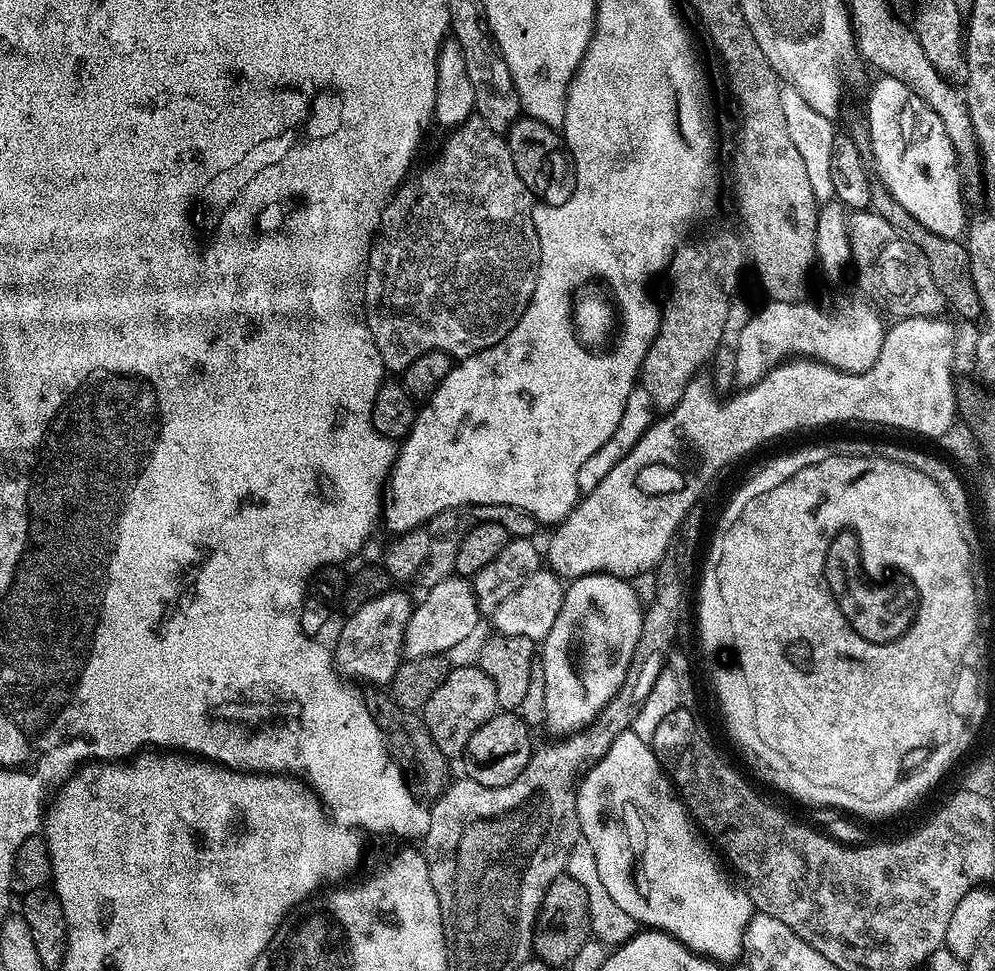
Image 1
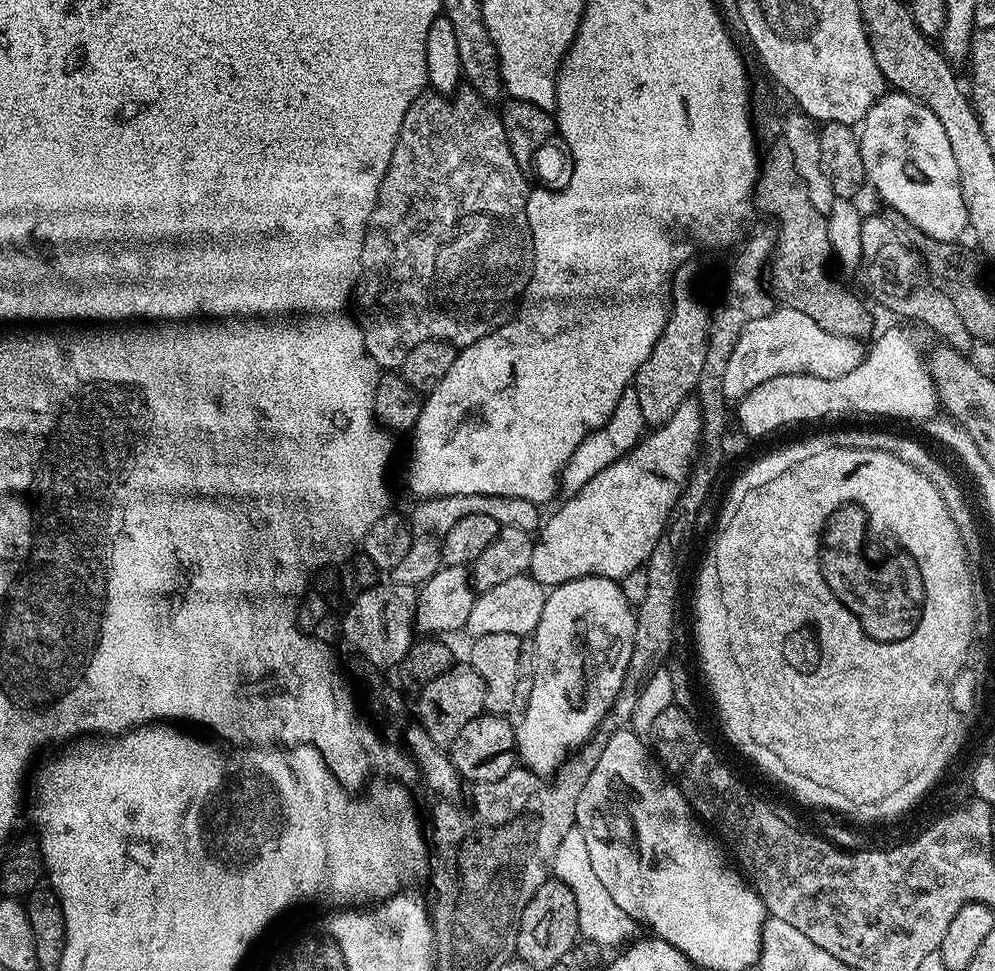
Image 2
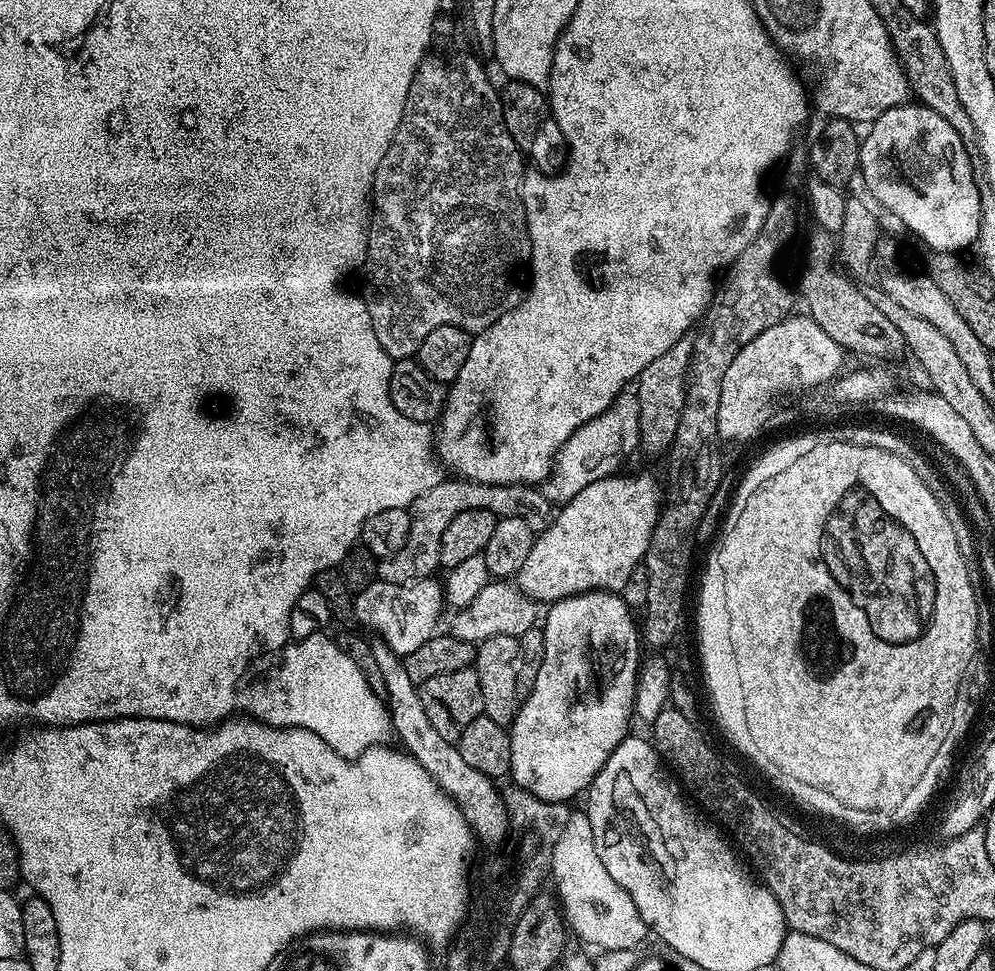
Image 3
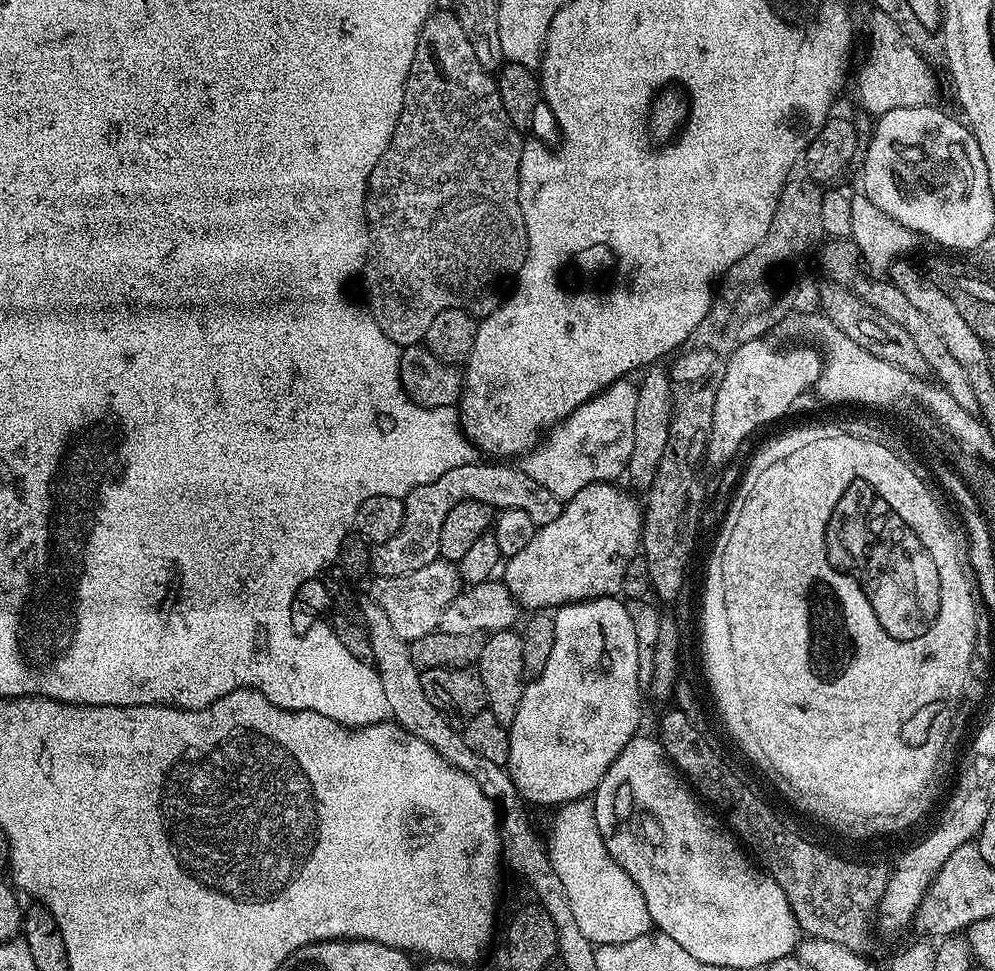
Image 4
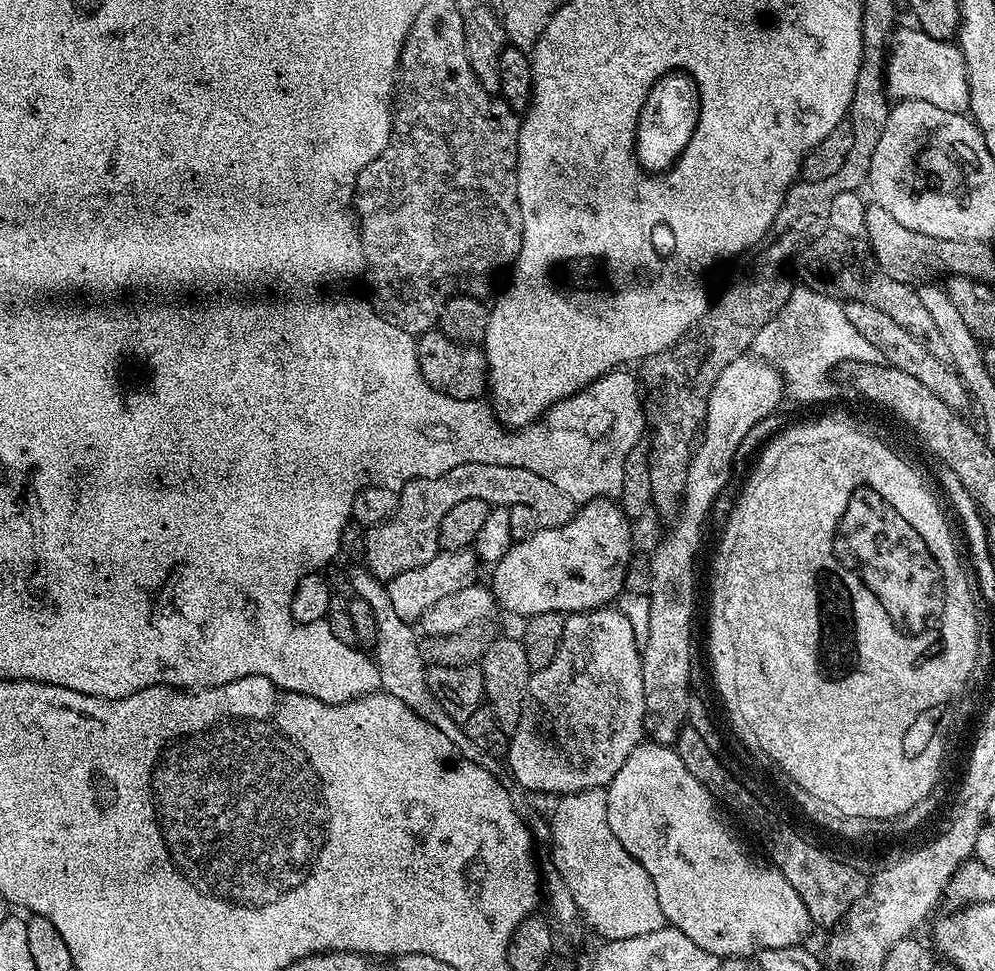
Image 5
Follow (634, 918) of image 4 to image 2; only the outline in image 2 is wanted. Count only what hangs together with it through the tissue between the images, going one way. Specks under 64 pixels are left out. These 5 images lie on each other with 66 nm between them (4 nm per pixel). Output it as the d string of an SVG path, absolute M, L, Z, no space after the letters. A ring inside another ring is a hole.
M561 850L556 856L554 867L555 879L560 880L566 886L570 886L576 895L578 902L578 922L580 926L581 937L589 944L598 944L601 949L608 948L619 949L629 942L637 939L638 925L614 898L610 898L610 890L602 886L598 874L594 874L594 866L590 866L590 854L583 850L577 852L568 852Z

